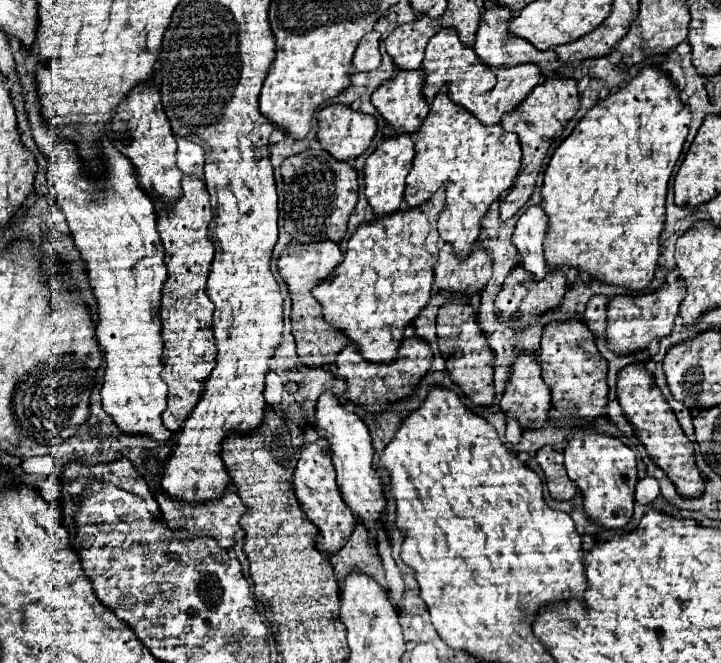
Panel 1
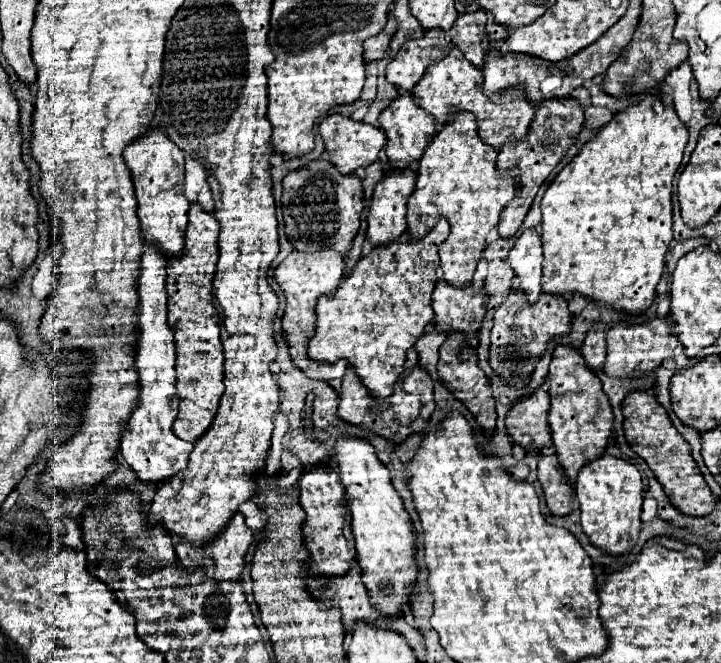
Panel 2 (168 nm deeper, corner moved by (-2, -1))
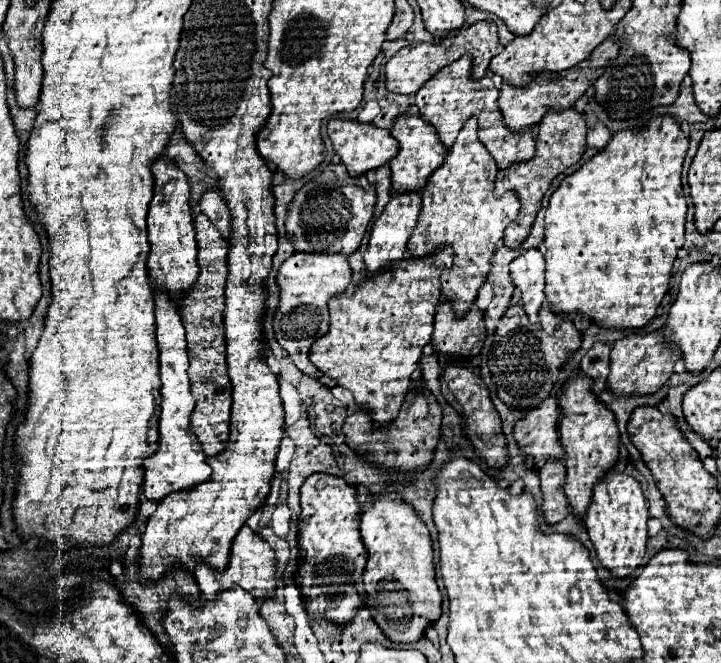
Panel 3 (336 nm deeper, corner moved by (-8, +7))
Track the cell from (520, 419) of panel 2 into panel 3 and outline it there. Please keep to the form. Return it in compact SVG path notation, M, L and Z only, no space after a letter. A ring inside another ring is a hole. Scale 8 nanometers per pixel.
M546 398L538 408L528 410L526 418L516 422L514 438L522 456L542 460L562 460L564 448L558 436L560 406L556 398Z

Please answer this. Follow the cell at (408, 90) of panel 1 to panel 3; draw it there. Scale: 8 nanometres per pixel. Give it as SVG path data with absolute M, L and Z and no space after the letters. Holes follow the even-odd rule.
M400 116L392 128L392 136L400 144L400 152L396 158L390 160L392 168L392 190L396 194L402 192L420 192L426 184L432 172L444 162L446 148L440 144L440 138L436 136L436 130L426 124L426 120L420 120L420 116Z

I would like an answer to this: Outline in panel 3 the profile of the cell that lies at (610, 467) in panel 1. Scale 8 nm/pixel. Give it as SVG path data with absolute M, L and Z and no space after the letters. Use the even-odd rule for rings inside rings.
M612 470L600 484L594 488L592 504L586 512L584 526L588 530L590 542L596 548L596 556L600 564L614 572L620 568L638 568L642 566L642 558L646 554L646 540L648 540L648 504L642 494L640 484L626 474Z

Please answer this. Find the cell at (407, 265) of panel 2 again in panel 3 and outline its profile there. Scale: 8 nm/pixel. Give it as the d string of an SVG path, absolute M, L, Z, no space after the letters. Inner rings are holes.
M444 248L444 252L420 260L400 260L392 270L362 280L354 294L332 298L328 304L330 330L326 336L316 340L316 344L312 344L308 356L322 374L330 376L338 386L352 392L356 408L370 412L376 428L390 426L396 420L410 390L410 376L422 358L422 348L432 336L432 322L440 302L440 276L448 268L452 268L452 248Z

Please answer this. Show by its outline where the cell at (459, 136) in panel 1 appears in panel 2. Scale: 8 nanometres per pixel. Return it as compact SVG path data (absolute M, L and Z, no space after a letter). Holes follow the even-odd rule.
M456 110L450 122L440 126L422 154L416 188L408 198L406 222L412 238L424 236L436 224L438 216L450 222L450 236L442 242L442 270L444 280L452 286L464 286L472 280L482 250L486 248L486 234L498 224L500 210L518 192L512 174L496 168L498 152L478 136L476 124L470 112Z

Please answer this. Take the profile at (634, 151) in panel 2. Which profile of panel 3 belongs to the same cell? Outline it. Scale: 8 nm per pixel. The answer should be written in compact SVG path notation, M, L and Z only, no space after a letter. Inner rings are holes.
M662 116L654 118L648 128L644 130L626 130L618 132L604 150L600 150L590 162L586 162L578 172L570 174L568 178L562 180L560 188L552 194L548 210L546 210L546 236L544 236L544 258L546 258L546 302L548 308L554 314L578 314L578 316L588 316L594 324L610 330L624 330L624 328L644 328L654 316L656 310L668 292L668 282L670 282L670 272L672 264L676 260L676 252L684 244L684 222L686 222L686 198L682 192L682 162L688 152L688 140L684 138L684 132L676 124L672 116Z

